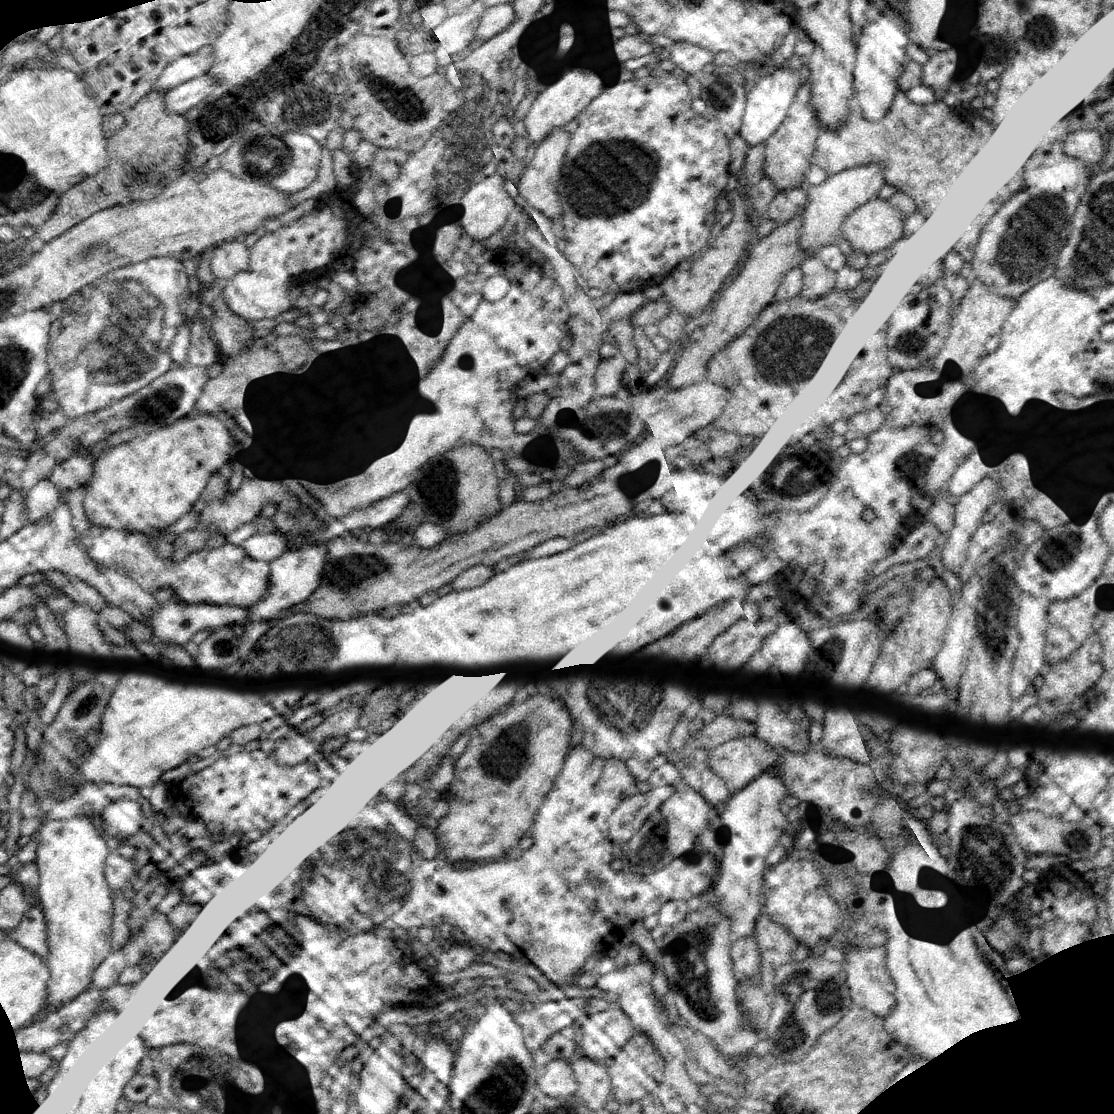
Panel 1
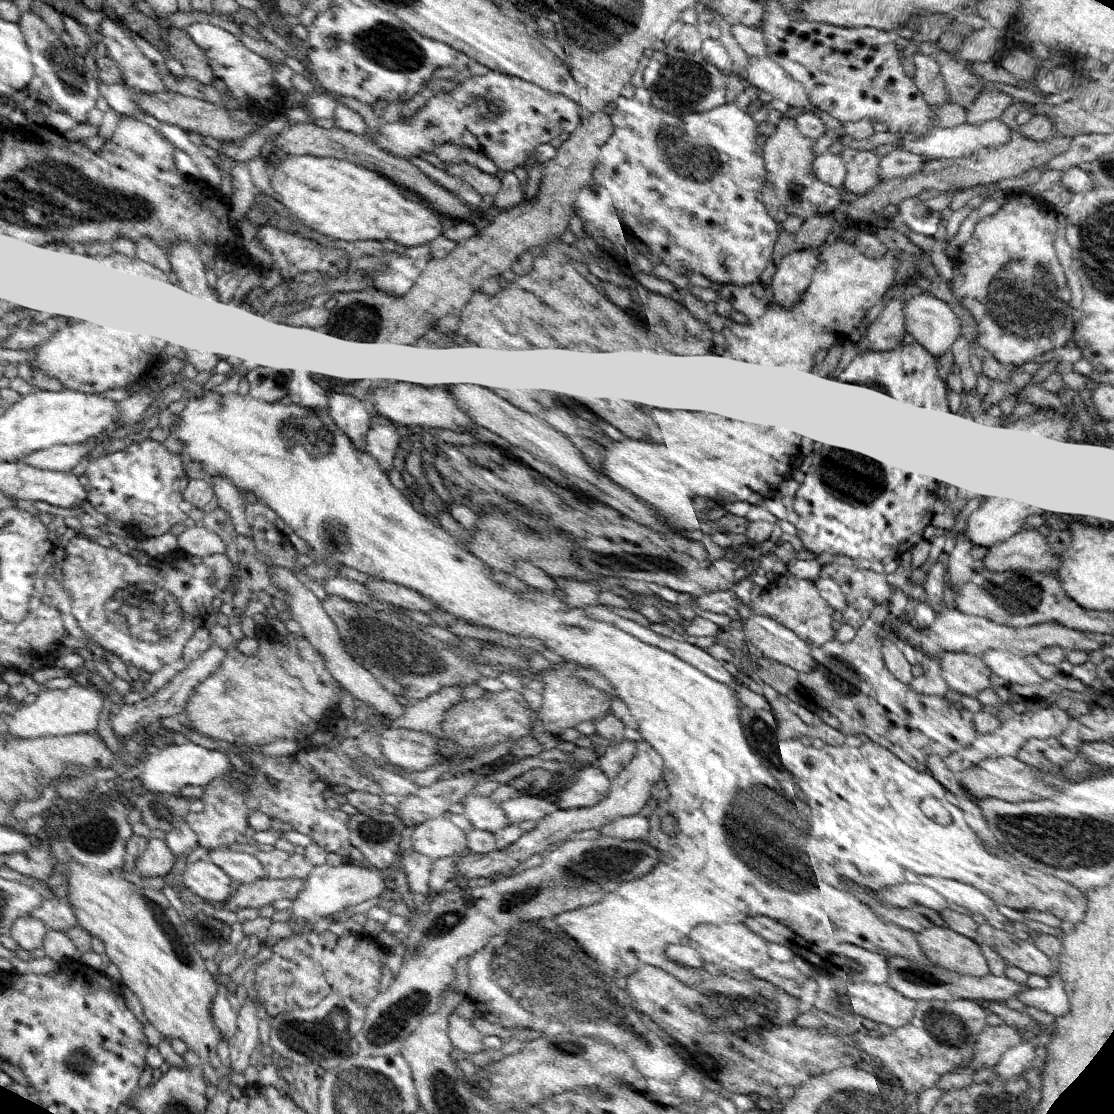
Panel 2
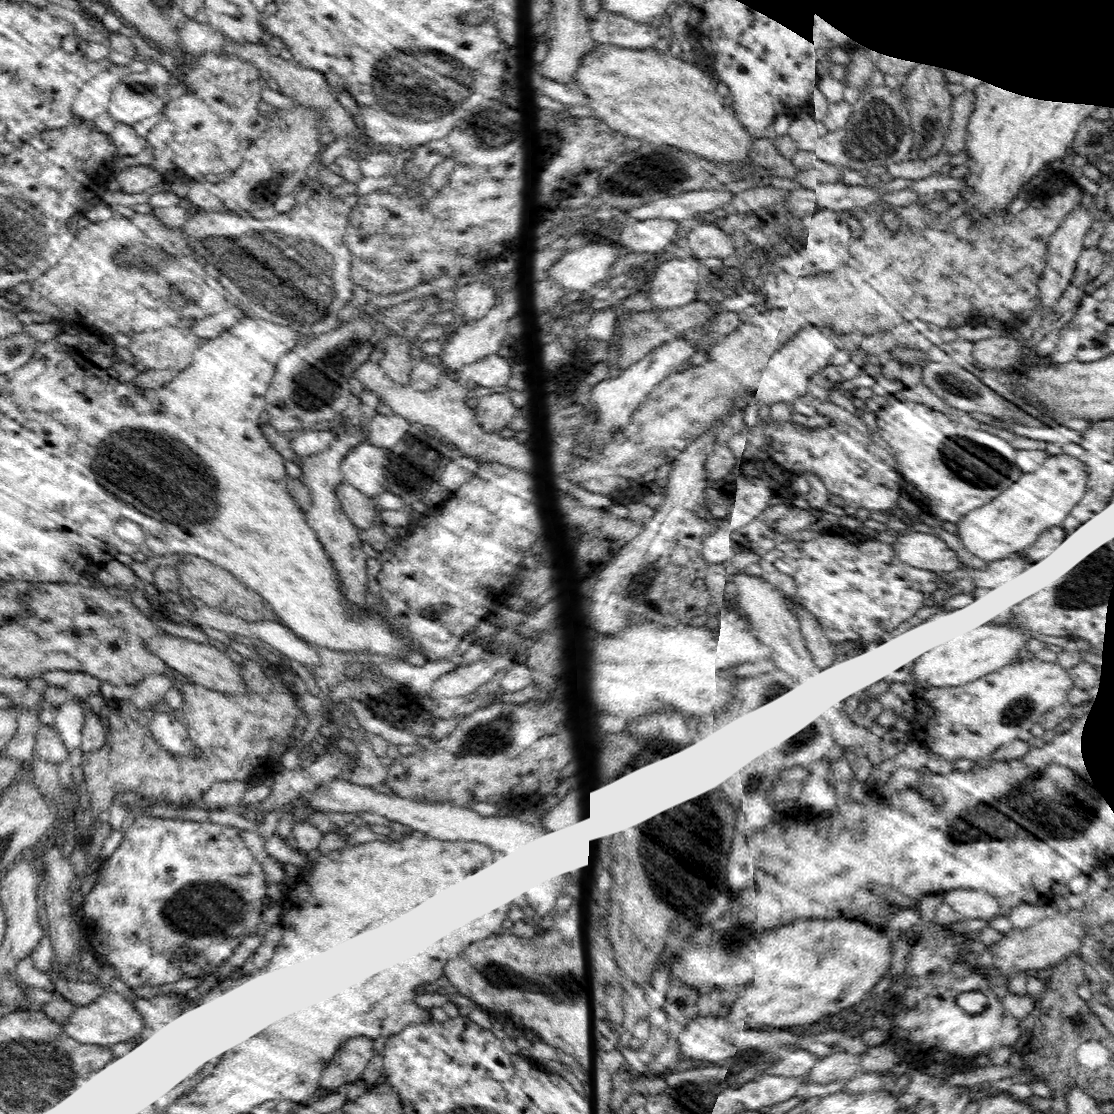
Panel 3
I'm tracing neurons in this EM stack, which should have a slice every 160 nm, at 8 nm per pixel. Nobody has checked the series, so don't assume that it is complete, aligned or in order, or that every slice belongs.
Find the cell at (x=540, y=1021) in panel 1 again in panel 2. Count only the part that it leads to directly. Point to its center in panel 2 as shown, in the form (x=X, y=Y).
(x=243, y=867)

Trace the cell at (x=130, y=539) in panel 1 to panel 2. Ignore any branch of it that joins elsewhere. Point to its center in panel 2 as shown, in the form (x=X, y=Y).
(x=352, y=416)

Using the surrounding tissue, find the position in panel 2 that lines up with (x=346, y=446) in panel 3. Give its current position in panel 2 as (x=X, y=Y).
(x=588, y=817)

